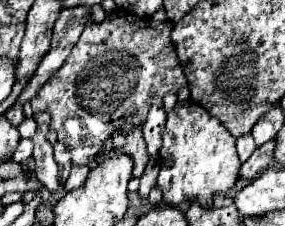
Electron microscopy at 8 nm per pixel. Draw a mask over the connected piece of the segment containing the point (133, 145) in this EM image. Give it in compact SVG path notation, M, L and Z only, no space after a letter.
M133 131L133 135L127 135L127 143L125 143L123 151L133 159L133 177L141 177L143 169L145 169L145 165L149 161L141 131Z

